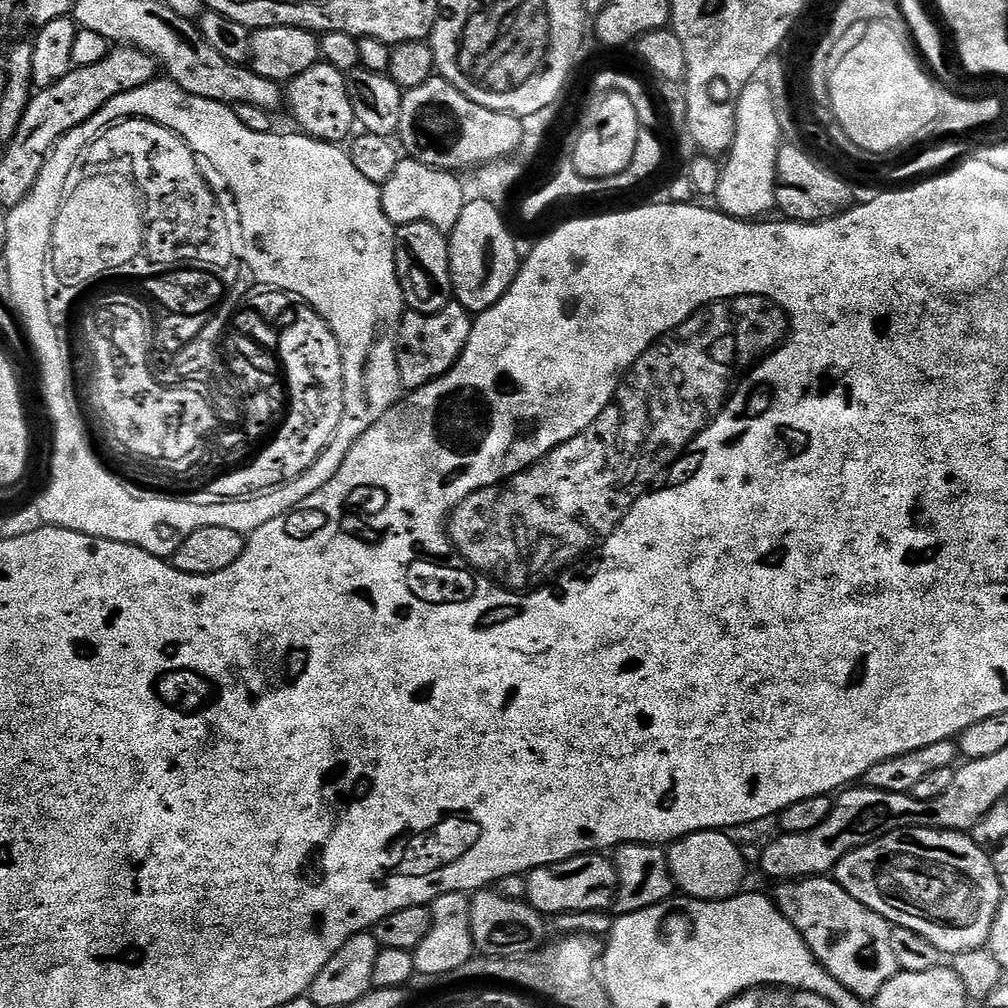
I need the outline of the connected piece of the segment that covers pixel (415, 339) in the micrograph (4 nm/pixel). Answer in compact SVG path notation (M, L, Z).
M450 302L438 314L405 311L398 334L398 374L405 390L415 390L437 380L456 365L472 333L473 313Z

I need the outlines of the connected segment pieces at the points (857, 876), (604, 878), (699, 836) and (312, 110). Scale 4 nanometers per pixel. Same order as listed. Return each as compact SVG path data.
M910 828L846 854L836 863L834 879L889 924L922 934L941 954L955 954L987 945L1000 908L1000 879L993 857L984 852L963 832Z
M587 852L584 856L575 856L557 864L547 864L527 873L528 899L535 912L548 918L555 918L563 912L602 912L613 907L616 898L616 866L607 855Z
M724 830L695 832L683 836L667 849L672 883L685 897L694 900L729 900L745 887L744 856Z
M321 62L306 70L306 74L298 74L298 78L287 81L286 96L292 99L292 116L303 135L335 145L353 135L352 128L355 129L357 123L354 102L350 102L348 76L334 66Z

